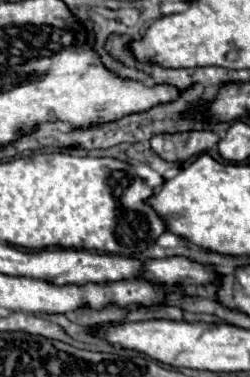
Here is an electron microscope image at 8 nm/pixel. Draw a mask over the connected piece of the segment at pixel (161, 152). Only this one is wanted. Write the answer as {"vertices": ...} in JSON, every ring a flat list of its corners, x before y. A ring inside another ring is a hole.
{"vertices":[[191,130,177,134,157,134,151,140,151,150,163,160,185,162,197,154,207,152,219,142,219,136,211,130]]}

